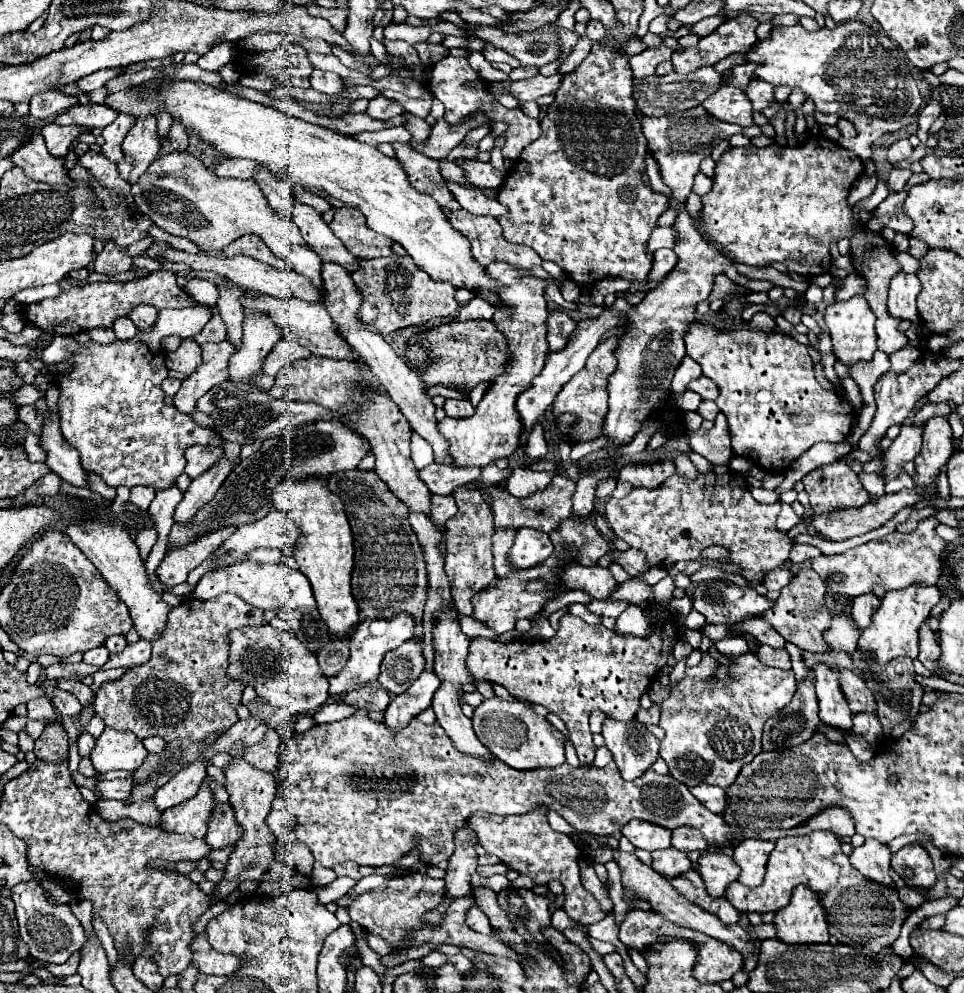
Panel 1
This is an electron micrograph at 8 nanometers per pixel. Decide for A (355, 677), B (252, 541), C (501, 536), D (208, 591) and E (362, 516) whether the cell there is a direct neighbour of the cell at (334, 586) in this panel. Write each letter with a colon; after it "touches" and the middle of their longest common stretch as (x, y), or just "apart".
A: touches (353, 631)
B: touches (292, 521)
C: apart
D: touches (310, 585)
E: touches (352, 545)

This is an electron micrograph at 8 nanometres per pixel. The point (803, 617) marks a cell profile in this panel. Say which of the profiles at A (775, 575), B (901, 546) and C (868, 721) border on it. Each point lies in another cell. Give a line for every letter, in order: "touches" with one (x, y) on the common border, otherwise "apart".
A: touches (787, 583)
B: touches (818, 573)
C: apart

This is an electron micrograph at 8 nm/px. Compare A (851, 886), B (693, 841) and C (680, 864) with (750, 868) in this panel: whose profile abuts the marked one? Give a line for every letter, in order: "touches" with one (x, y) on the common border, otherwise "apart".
A: touches (764, 874)
B: apart
C: apart

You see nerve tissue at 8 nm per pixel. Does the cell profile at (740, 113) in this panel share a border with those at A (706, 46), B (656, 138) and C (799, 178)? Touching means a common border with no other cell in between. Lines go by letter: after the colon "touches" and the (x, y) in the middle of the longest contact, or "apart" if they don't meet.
A: apart
B: touches (720, 119)
C: apart

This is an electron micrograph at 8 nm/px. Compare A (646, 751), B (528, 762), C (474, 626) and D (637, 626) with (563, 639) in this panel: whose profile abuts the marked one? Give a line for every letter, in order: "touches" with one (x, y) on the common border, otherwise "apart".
A: touches (620, 720)
B: touches (524, 701)
C: touches (484, 637)
D: touches (633, 634)

